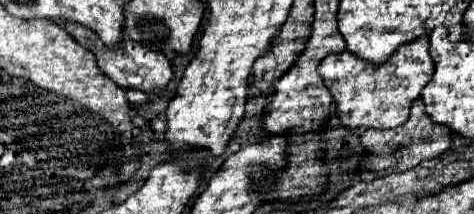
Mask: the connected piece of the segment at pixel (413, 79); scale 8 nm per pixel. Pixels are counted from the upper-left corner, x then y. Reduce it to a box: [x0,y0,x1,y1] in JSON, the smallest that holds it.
[318,34,434,128]

